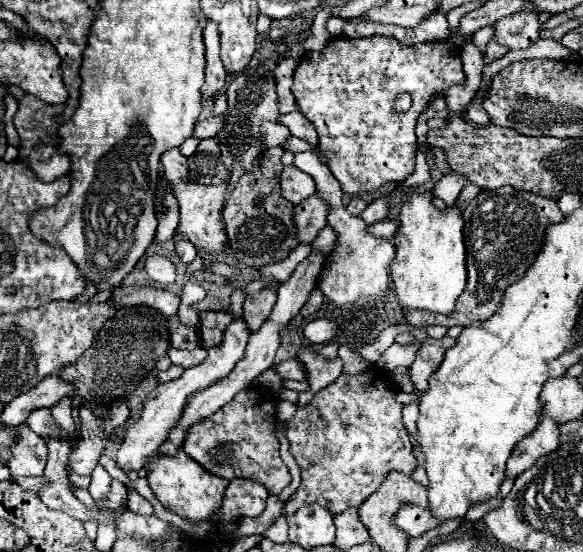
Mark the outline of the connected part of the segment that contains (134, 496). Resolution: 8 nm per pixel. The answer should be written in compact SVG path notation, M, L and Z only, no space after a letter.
M127 487L128 489L128 505L127 508L134 513L141 514L143 516L149 516L153 512L153 506L145 498L139 495L134 489Z

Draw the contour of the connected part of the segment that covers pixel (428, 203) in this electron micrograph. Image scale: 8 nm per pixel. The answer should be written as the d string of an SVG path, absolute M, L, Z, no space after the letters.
M424 191L410 193L408 199L400 203L400 227L394 235L396 259L392 261L392 283L402 307L448 315L454 311L454 303L466 287L464 219L456 203L452 207L438 209L432 201L432 191Z

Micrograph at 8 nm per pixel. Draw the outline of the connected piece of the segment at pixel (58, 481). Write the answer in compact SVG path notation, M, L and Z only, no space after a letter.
M46 439L48 443L48 463L44 469L44 475L48 479L48 485L44 489L38 491L40 501L56 511L64 511L68 515L72 515L74 519L80 519L82 523L86 521L96 521L106 523L106 521L114 521L116 523L116 515L112 513L110 517L102 515L100 511L95 515L90 515L90 511L74 497L74 493L70 491L70 481L68 481L68 457L70 457L70 443L68 441L56 441L56 439Z

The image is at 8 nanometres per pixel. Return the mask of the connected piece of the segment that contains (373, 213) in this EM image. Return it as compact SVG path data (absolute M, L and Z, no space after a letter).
M374 199L372 203L368 203L368 207L360 213L360 219L364 219L366 223L378 223L388 215L388 201L386 199Z

